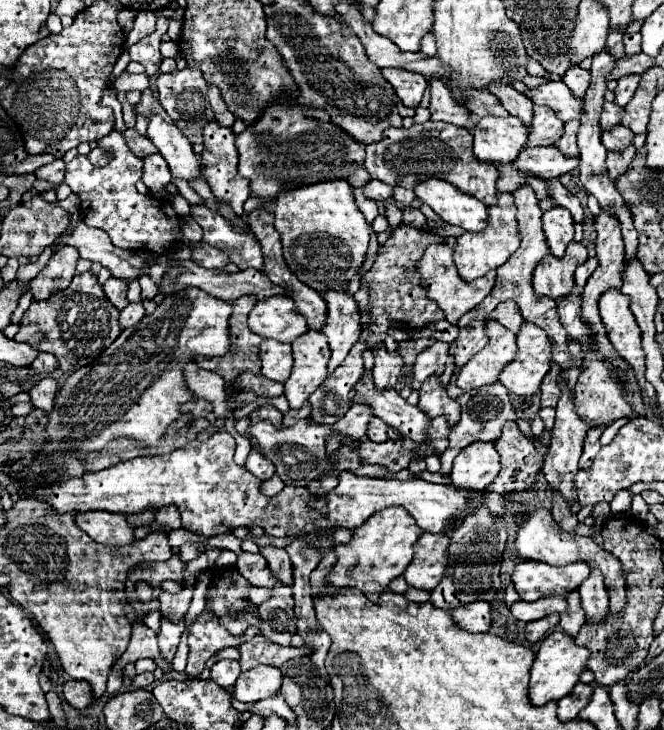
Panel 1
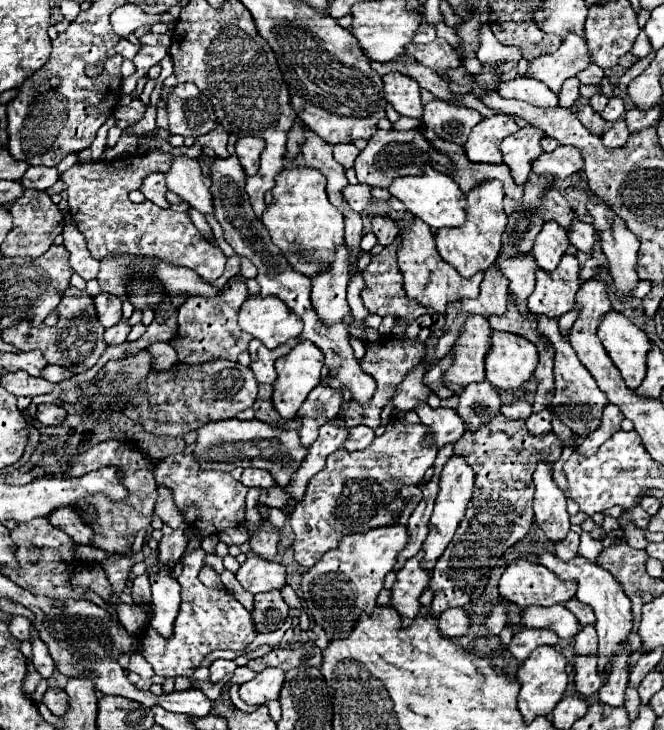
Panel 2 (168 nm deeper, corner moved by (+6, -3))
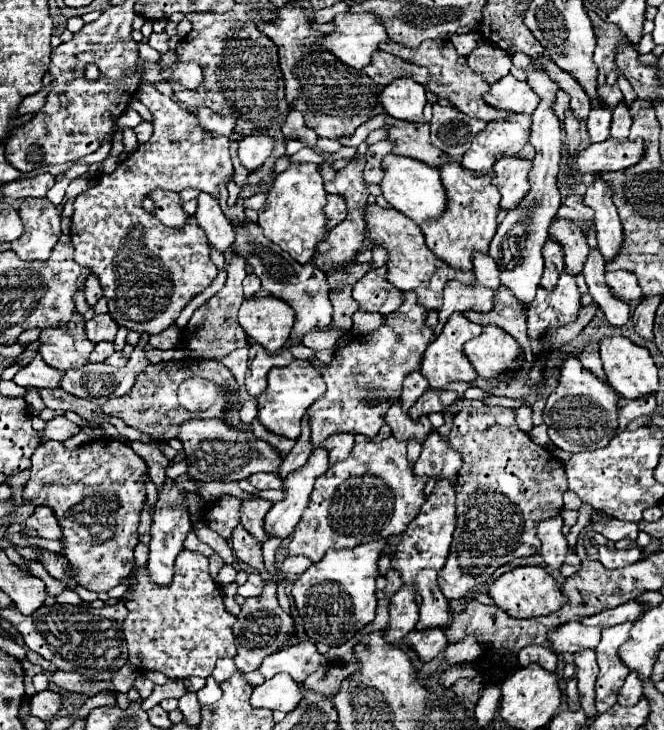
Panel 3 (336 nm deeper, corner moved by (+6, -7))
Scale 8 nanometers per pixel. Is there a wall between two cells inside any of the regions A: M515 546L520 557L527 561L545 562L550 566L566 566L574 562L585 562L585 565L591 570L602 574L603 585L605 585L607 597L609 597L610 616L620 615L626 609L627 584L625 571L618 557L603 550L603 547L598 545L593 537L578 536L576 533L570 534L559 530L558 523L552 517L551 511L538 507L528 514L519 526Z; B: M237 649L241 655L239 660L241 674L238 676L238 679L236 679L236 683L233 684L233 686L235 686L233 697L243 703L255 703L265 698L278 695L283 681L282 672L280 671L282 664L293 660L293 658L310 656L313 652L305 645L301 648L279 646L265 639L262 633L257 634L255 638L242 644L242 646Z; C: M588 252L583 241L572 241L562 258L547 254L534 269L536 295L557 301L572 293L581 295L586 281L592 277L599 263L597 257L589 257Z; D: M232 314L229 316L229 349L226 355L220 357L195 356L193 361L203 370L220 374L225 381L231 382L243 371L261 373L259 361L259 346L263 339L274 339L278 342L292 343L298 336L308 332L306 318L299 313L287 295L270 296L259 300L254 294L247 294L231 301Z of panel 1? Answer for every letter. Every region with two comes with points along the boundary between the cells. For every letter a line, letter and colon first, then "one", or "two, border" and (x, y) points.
A: one
B: two, border (279, 667), (261, 664), (241, 671)
C: two, border (588, 256), (574, 270), (573, 292)
D: two, border (259, 301), (247, 313), (246, 322), (251, 331), (263, 338)

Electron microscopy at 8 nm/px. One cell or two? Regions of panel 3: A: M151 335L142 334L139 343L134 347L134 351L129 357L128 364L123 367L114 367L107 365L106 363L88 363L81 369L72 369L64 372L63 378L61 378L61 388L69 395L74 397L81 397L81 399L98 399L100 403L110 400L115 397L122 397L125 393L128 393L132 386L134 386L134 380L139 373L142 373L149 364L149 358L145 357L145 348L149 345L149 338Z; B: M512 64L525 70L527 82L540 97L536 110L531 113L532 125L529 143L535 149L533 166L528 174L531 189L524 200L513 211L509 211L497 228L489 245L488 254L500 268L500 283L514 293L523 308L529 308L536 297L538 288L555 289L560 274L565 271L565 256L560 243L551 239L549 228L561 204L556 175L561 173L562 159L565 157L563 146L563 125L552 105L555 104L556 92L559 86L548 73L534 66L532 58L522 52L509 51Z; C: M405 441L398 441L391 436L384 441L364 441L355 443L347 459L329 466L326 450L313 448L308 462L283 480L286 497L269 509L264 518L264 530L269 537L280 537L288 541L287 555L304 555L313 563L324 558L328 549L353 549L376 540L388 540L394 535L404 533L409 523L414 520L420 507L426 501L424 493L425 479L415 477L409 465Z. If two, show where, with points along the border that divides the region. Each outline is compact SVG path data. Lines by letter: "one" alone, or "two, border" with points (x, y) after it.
A: one
B: two, border (550, 238), (542, 248), (544, 263), (540, 277), (541, 286)
C: two, border (329, 466), (313, 483), (307, 506), (302, 511), (299, 521), (288, 540)

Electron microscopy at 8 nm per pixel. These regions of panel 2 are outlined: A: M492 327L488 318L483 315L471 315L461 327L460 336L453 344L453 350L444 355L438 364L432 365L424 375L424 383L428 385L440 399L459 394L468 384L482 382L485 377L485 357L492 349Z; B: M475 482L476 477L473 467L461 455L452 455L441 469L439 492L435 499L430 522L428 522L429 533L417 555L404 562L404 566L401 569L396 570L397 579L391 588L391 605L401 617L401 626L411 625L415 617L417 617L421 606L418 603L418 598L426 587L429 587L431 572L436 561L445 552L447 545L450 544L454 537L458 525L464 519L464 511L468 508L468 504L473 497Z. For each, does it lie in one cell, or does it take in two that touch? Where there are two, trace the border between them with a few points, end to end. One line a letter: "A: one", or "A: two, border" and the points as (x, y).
A: two, border (453, 350), (452, 364), (445, 372), (443, 382), (455, 393)
B: two, border (421, 550), (423, 551), (423, 557), (420, 560), (420, 565), (431, 571)

